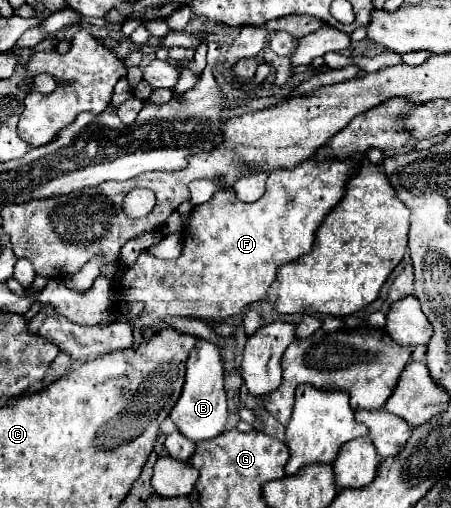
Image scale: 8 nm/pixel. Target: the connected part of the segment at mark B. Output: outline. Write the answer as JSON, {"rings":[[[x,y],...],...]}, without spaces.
{"rings":[[[196,339],[196,347],[192,349],[186,363],[186,383],[176,407],[170,413],[170,419],[176,423],[178,431],[192,441],[214,439],[224,431],[228,417],[226,407],[226,391],[224,391],[224,361],[218,345]]]}

